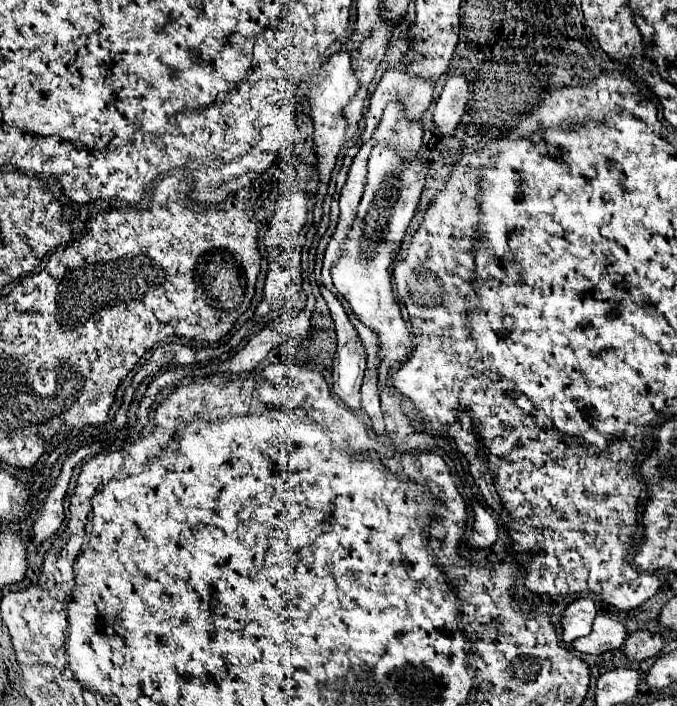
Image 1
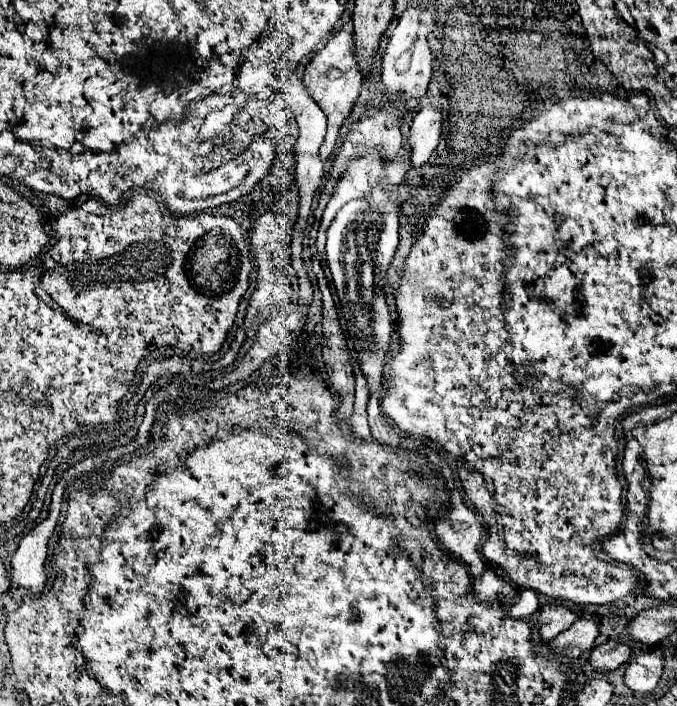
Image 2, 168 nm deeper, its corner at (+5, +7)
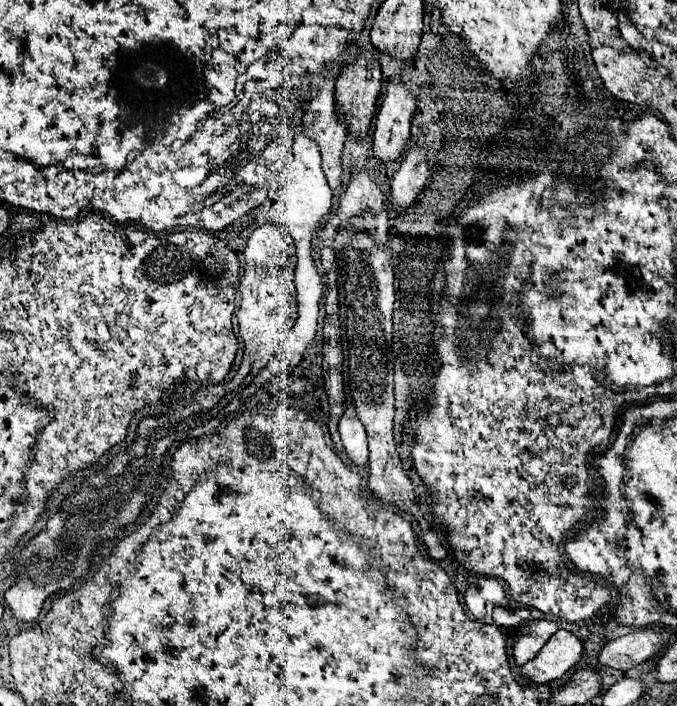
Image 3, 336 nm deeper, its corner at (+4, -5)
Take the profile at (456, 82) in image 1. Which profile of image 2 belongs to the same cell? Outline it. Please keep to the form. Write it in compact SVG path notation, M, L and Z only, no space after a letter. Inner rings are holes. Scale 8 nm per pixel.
M422 108L410 126L408 146L410 146L410 164L414 168L428 162L430 154L436 150L442 134L442 114L434 108Z

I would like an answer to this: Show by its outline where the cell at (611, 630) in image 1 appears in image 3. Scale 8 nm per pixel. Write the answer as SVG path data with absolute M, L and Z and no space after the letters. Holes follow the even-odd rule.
M567 630L555 632L541 652L521 666L521 676L539 684L557 680L583 658L583 652L583 642L575 634Z

